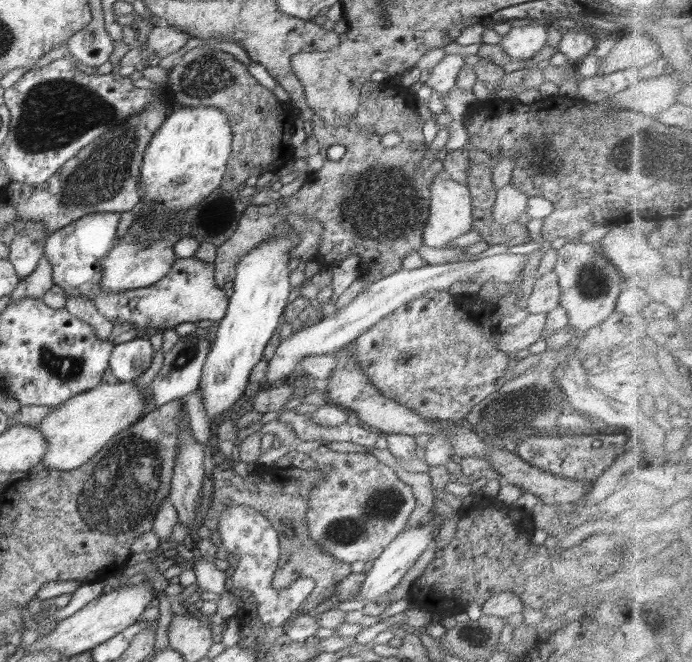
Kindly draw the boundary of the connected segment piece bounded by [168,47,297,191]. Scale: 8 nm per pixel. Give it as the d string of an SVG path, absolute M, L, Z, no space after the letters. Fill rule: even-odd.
M195 47L187 51L179 60L179 63L170 69L168 87L173 92L172 99L179 106L192 107L212 106L225 112L228 122L232 126L232 149L227 159L227 170L224 174L221 186L224 191L234 191L250 177L259 177L265 172L283 172L287 163L294 159L295 148L292 146L291 138L296 134L297 119L292 110L282 101L276 99L273 91L264 87L252 77L252 74L241 61L238 61L232 54L218 49L207 47Z

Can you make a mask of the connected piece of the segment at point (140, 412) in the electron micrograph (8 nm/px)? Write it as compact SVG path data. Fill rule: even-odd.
M103 382L69 398L66 402L53 407L48 415L35 427L42 432L47 450L42 462L47 469L75 470L88 462L120 431L132 426L142 418L148 407L148 394L134 382L109 384Z

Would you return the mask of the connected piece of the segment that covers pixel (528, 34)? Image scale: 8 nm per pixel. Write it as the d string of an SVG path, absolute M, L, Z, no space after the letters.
M535 24L520 27L512 27L511 30L502 37L500 46L510 55L510 59L523 61L538 55L542 48L546 46L549 25Z

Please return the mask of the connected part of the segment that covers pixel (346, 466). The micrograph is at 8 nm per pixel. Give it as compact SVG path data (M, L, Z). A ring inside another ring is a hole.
M323 445L310 456L316 462L315 469L324 474L308 499L306 522L310 540L340 562L352 564L378 558L408 524L416 506L412 488L371 453L332 452Z

